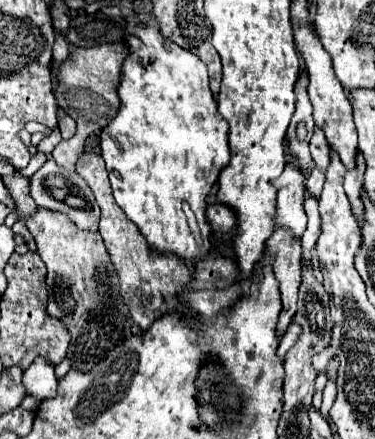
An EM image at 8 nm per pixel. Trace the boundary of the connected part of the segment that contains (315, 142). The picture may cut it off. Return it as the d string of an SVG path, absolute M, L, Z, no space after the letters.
M315 127L315 133L313 133L313 137L311 137L309 147L311 147L311 157L313 157L315 165L325 171L325 167L329 165L329 151L331 151L331 149L329 149L329 145L327 145L327 139L325 139L323 129Z

